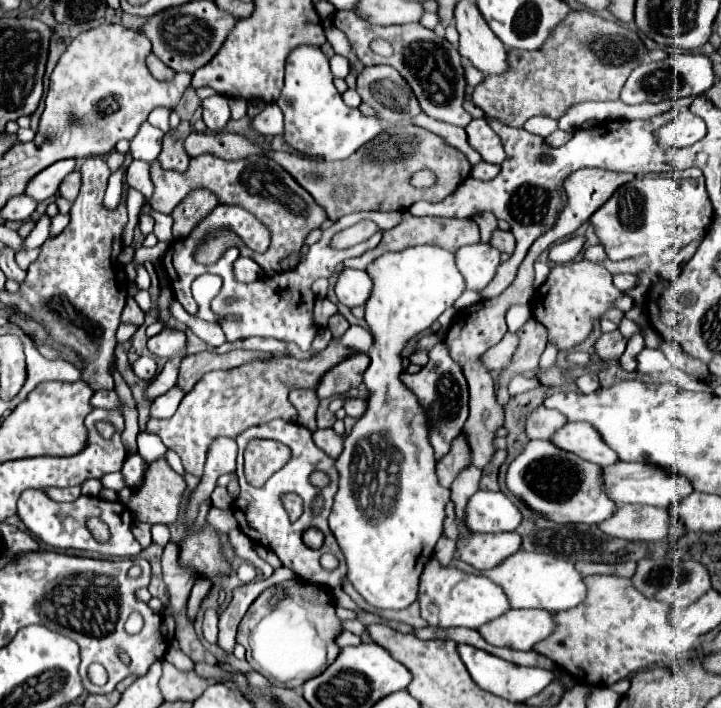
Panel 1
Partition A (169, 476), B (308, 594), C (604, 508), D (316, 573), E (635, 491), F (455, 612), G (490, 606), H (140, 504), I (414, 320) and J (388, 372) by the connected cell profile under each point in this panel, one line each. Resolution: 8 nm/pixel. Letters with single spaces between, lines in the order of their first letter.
A H
B
C
D
E
F G
I J

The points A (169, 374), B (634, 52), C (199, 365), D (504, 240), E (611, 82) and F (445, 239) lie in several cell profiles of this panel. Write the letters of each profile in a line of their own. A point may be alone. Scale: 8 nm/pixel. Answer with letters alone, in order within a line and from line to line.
A
B E
C
D
F

